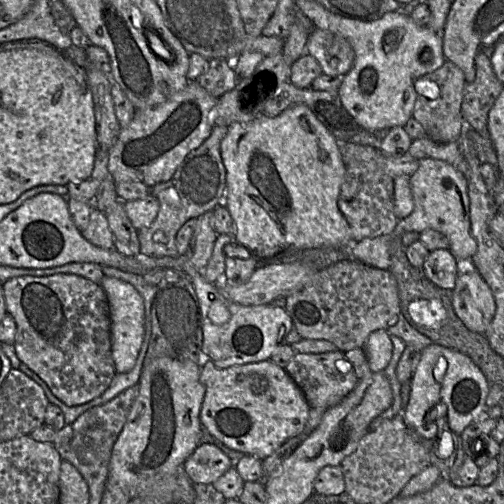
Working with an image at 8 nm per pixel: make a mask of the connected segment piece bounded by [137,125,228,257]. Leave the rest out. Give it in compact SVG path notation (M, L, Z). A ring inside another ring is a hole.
M214 126L211 135L185 157L169 181L152 187L151 194L158 199L160 208L149 228L137 230L141 254L150 257L178 257L176 235L182 225L189 219L197 218L224 204L227 184L226 168L221 156L221 141L227 132L228 126Z

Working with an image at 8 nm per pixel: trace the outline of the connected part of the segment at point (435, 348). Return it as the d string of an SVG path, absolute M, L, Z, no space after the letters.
M430 344L421 351L411 378L410 398L404 411L405 423L422 437L437 440L440 433L440 425L435 420L435 417L439 418L436 416L439 411L437 405L444 404L447 428L460 436L469 424L485 415L489 387L490 382L468 355L439 344Z

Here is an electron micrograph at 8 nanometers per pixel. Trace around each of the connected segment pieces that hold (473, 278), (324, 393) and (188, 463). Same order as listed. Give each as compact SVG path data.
M458 260L458 275L450 292L455 314L468 329L484 334L496 312L493 293L472 265L471 260Z
M339 349L324 353L295 353L285 369L302 390L310 407L332 407L341 402L358 383L352 363Z
M201 443L184 462L193 484L212 484L233 466L231 458L211 443Z

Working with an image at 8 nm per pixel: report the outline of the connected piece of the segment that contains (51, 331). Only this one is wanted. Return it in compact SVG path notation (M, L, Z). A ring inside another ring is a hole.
M55 274L43 277L14 277L3 283L2 289L7 313L13 317L16 324L14 348L18 359L36 373L46 383L50 391L67 406L81 405L102 395L116 375L116 369L111 349L111 317L109 303L107 295L101 285L78 275Z

